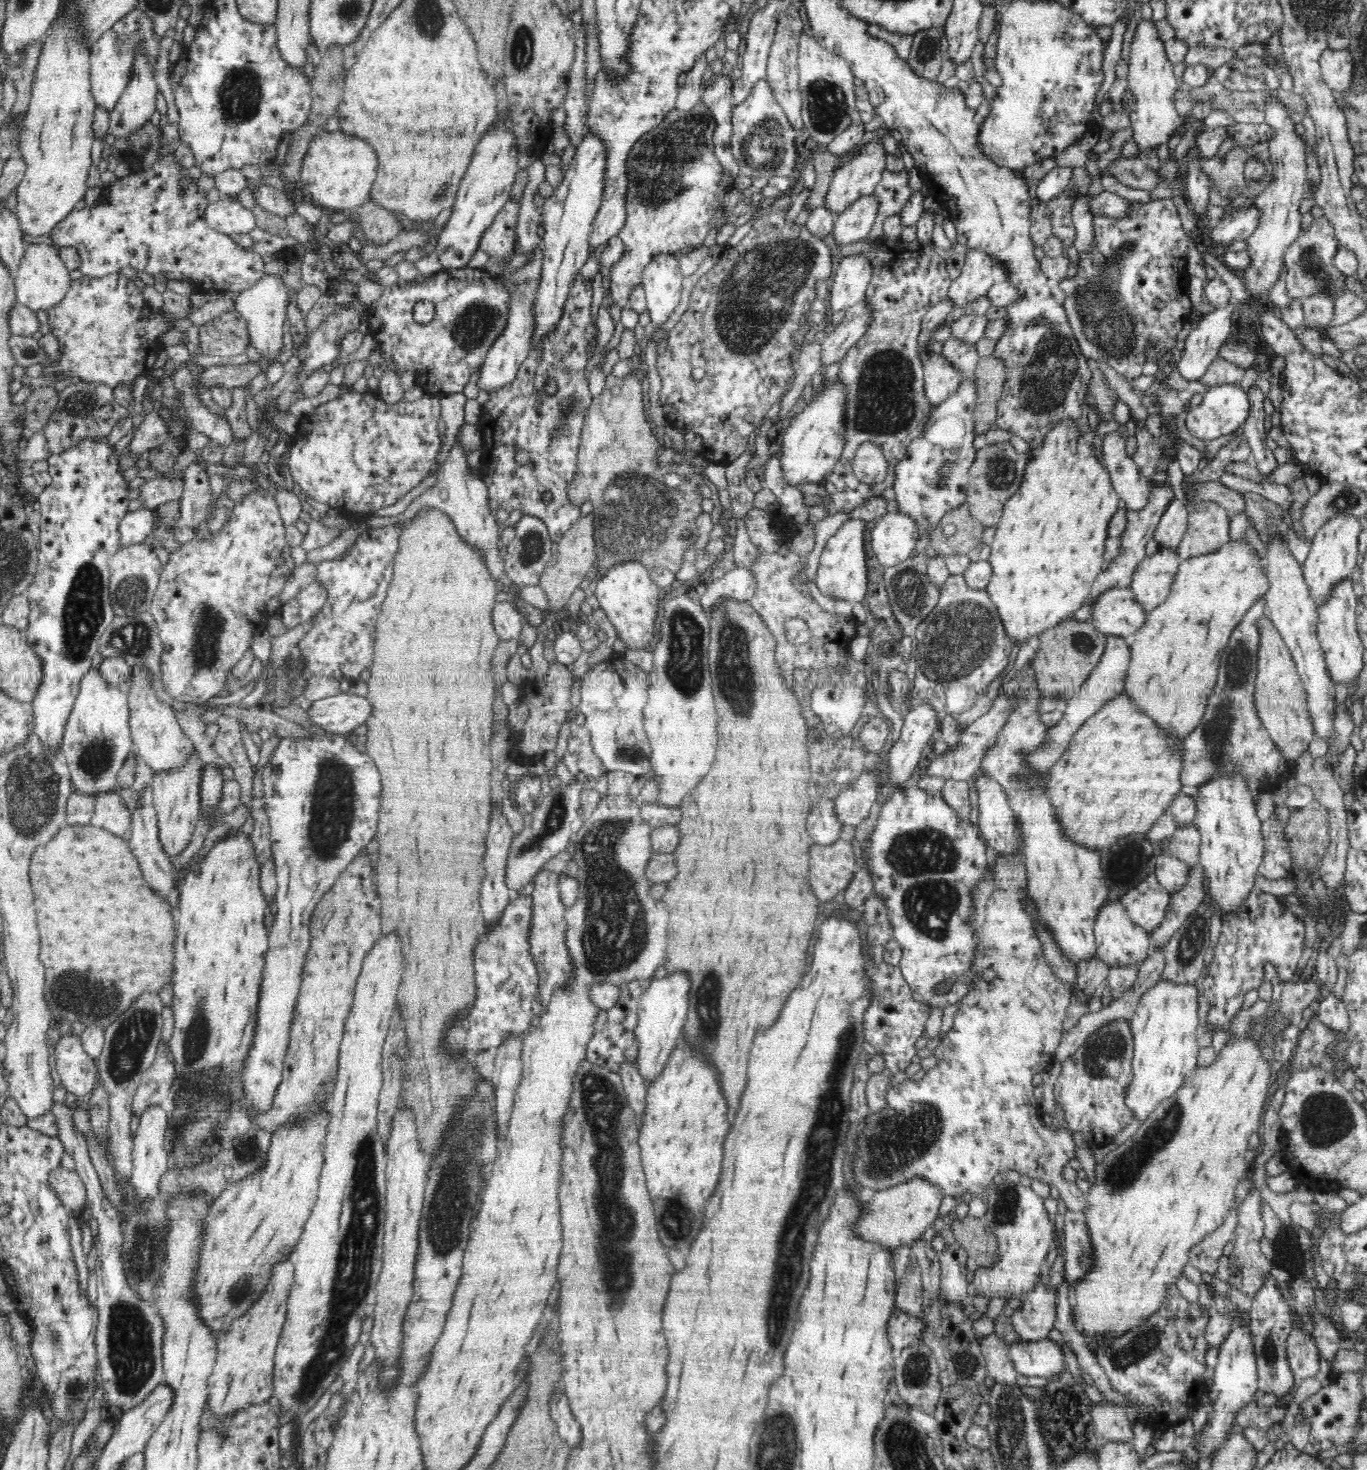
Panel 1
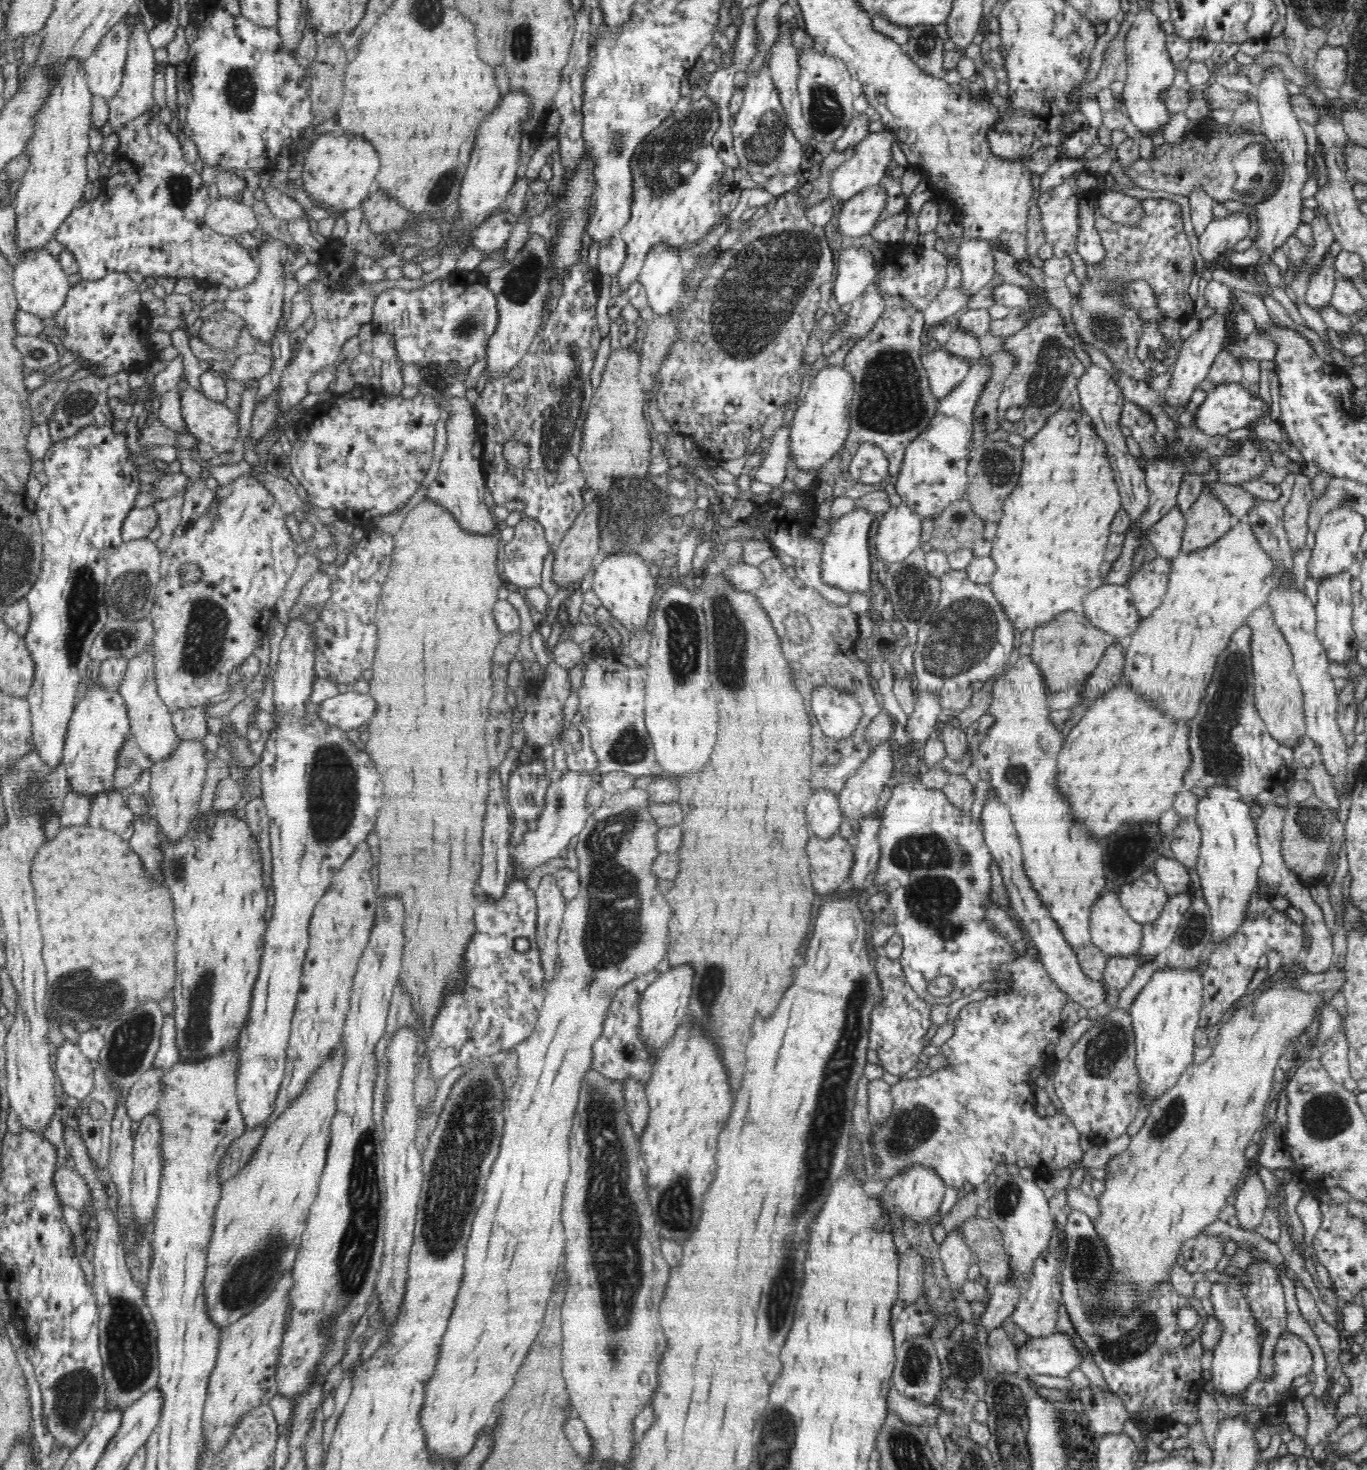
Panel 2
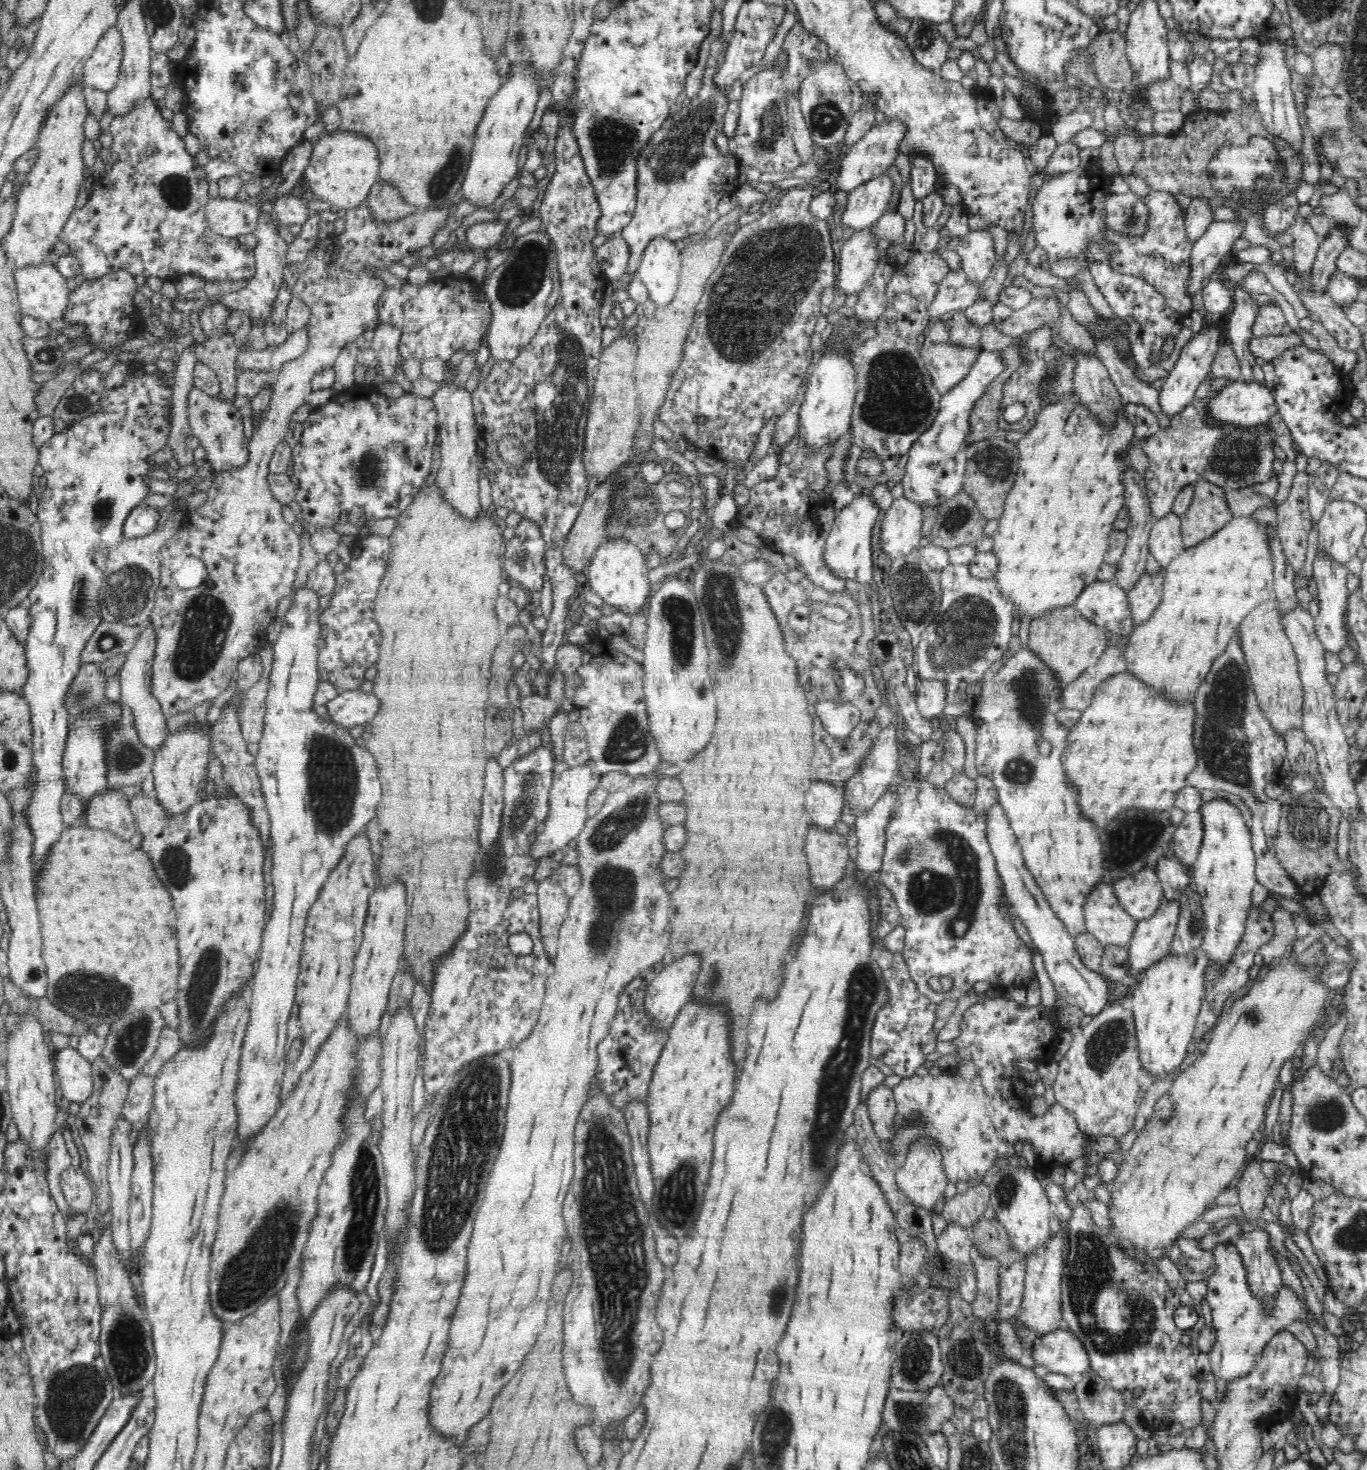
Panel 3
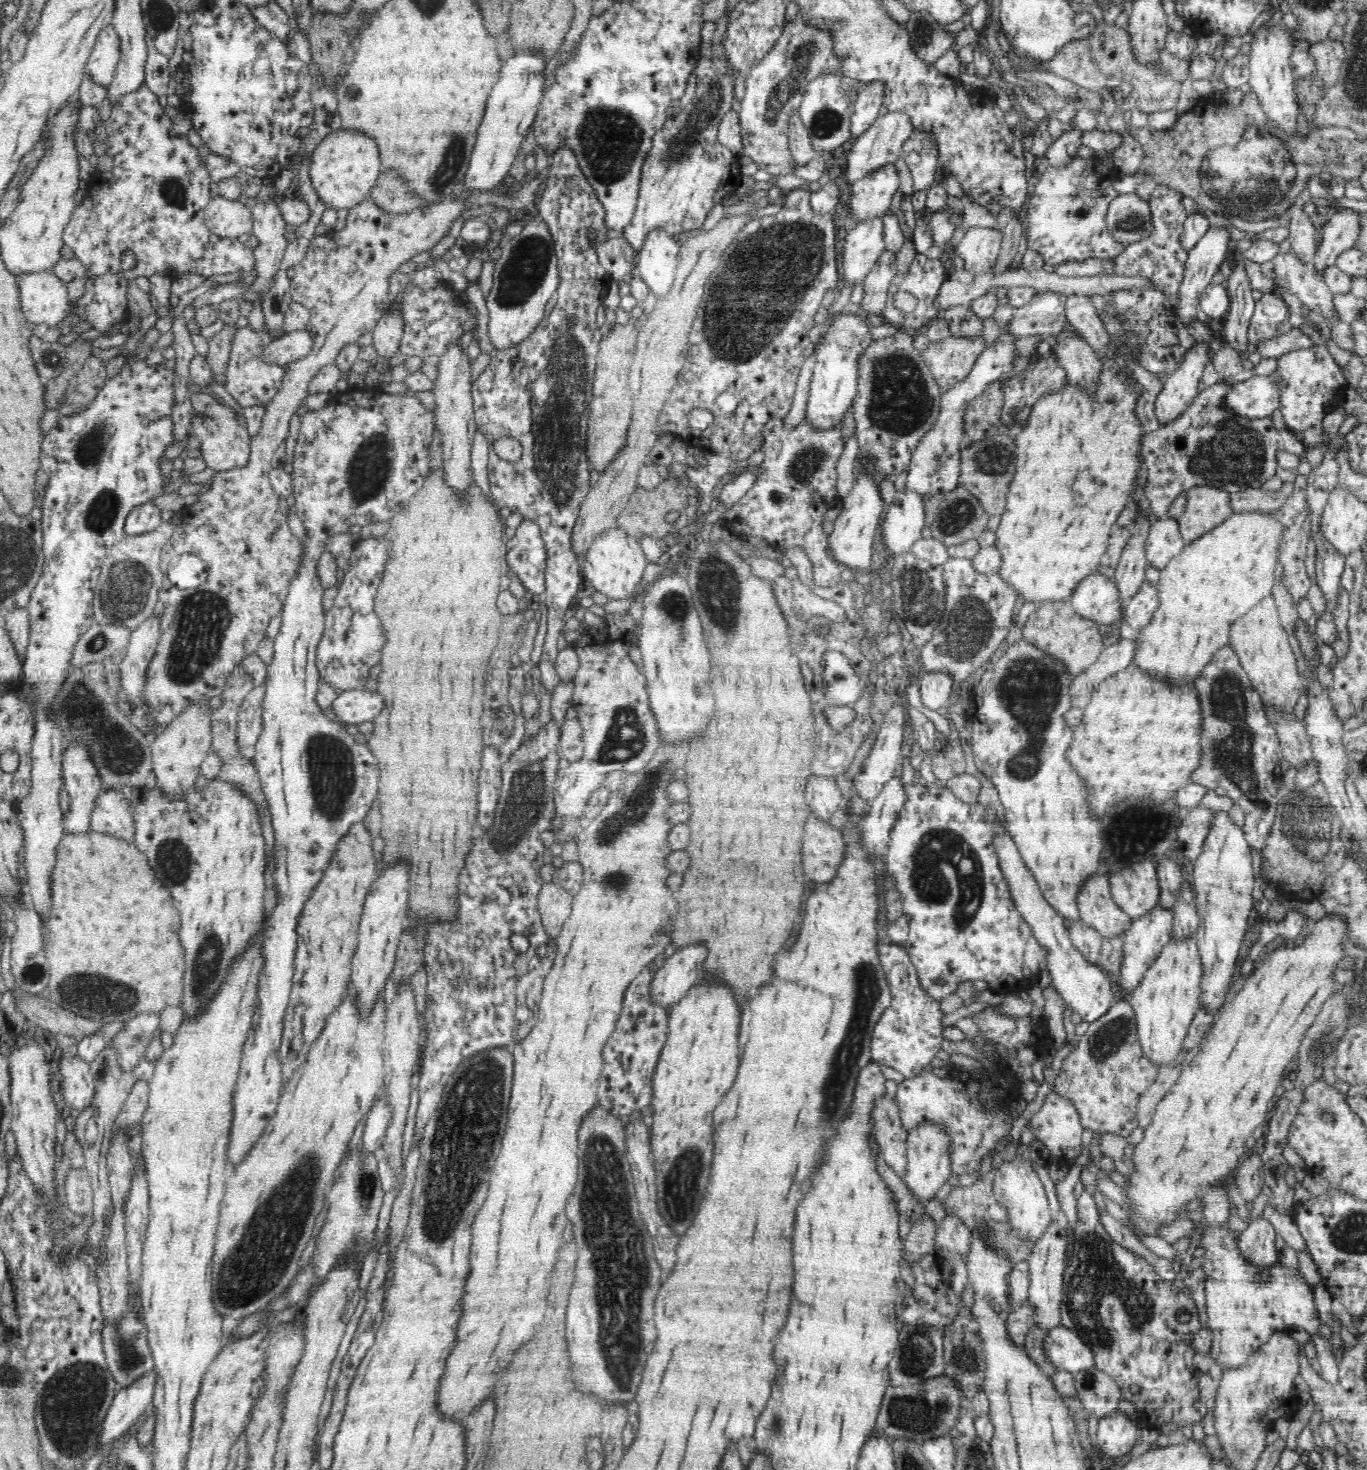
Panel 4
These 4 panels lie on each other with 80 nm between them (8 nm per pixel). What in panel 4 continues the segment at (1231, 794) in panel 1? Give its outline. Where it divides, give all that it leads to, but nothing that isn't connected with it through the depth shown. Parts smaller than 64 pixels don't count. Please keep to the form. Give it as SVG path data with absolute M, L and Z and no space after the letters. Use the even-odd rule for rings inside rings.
M1214 811L1211 830L1206 836L1200 854L1193 861L1190 885L1197 896L1199 923L1194 934L1202 961L1200 1009L1218 1012L1225 1003L1228 990L1233 990L1230 980L1236 968L1240 948L1249 926L1248 916L1253 908L1252 888L1254 872L1250 846L1242 828L1236 826L1226 811Z

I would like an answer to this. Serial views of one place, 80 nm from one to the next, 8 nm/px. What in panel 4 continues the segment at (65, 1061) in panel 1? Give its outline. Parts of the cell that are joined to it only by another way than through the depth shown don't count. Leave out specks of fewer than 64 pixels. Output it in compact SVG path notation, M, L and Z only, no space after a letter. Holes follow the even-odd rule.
M65 1054L59 1063L65 1103L80 1111L88 1108L95 1094L94 1075L90 1065L78 1056L71 1058Z

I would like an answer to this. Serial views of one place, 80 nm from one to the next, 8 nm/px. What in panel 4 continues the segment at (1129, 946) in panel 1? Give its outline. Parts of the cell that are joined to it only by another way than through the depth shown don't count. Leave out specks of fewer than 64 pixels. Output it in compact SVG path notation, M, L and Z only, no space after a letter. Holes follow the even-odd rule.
M1094 873L1085 880L1077 894L1080 920L1096 929L1101 938L1123 936L1132 920L1114 902L1110 892L1109 877L1105 873Z

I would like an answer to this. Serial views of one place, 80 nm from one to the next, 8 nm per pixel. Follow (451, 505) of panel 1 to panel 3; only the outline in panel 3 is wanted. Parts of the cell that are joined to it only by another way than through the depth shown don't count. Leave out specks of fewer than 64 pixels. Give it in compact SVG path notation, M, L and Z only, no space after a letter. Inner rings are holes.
M454 381L444 384L434 393L433 403L437 410L438 432L441 440L441 464L434 483L442 489L444 499L460 513L470 518L481 513L480 496L478 495L478 461L476 450L479 446L479 428L474 414L471 393L466 387L459 388Z

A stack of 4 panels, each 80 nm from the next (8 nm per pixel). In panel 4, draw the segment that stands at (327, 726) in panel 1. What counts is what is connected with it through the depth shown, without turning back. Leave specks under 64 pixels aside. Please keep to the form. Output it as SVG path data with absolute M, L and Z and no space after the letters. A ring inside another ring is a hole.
M368 689L342 691L334 699L331 708L342 722L356 724L372 720L384 708L384 696Z

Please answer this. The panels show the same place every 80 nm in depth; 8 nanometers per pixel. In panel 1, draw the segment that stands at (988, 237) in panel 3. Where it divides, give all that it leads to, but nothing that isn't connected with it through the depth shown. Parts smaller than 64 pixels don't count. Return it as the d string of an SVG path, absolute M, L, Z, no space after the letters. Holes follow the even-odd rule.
M967 248L961 275L951 282L948 299L954 303L955 315L960 314L969 302L986 295L994 284L993 258L980 248Z

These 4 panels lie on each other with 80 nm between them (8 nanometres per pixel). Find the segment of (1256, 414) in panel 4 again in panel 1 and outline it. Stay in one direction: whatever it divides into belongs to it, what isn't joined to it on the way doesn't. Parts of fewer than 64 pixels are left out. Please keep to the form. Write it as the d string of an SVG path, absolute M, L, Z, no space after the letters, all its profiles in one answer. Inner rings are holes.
M1221 384L1209 387L1204 393L1201 403L1187 410L1183 417L1192 436L1210 441L1238 430L1240 426L1248 422L1249 414L1249 395L1240 387L1240 384Z

